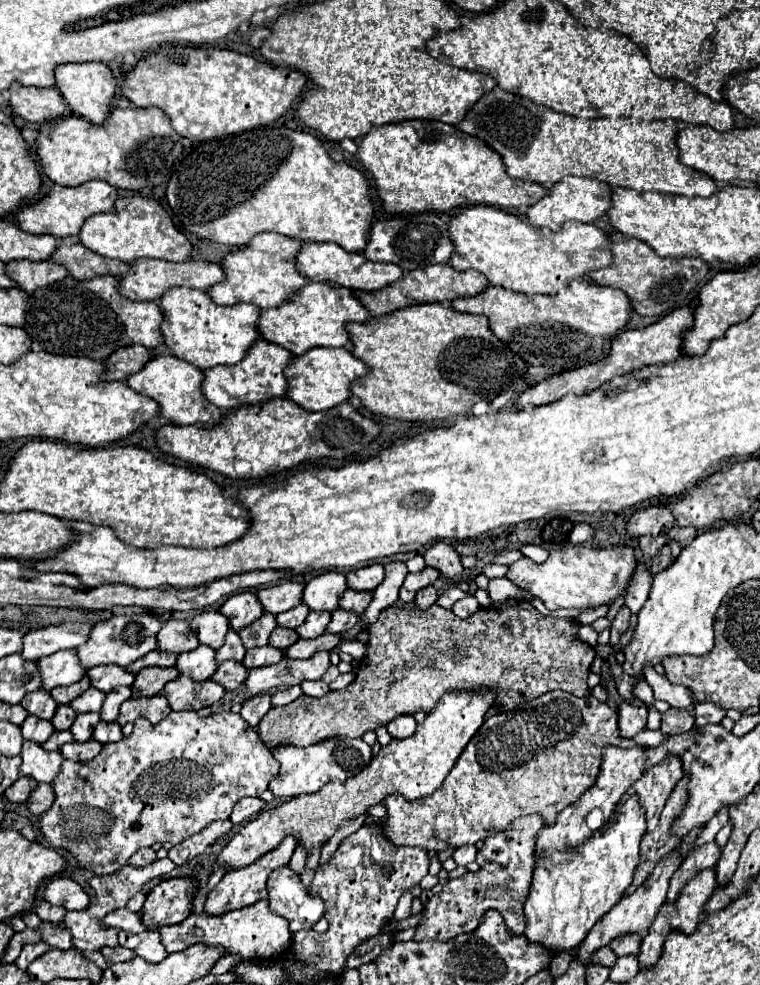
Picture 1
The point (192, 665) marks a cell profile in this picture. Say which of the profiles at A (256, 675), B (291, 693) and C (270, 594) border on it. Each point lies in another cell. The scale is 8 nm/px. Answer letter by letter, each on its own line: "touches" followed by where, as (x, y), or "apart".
A: apart
B: apart
C: apart

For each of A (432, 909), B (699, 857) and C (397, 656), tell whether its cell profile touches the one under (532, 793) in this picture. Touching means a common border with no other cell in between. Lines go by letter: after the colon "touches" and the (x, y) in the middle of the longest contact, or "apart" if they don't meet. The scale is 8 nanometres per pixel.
A: touches (515, 819)
B: apart
C: touches (545, 693)

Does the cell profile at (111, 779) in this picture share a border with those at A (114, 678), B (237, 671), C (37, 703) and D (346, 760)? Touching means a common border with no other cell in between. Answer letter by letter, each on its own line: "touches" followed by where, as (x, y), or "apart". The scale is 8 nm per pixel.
A: apart
B: apart
C: apart
D: touches (278, 770)

